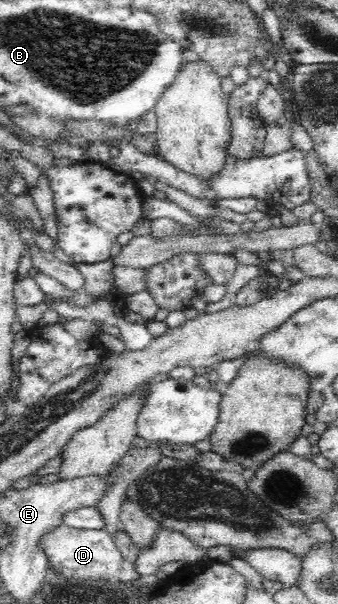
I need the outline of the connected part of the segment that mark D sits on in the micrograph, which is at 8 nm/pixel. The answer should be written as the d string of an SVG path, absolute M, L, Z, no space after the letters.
M63 525L51 531L41 539L41 546L47 552L49 567L59 573L59 576L67 582L98 580L101 577L109 581L121 581L131 583L139 581L141 575L135 564L129 563L117 549L114 540L103 531L87 531L86 529L69 528Z

